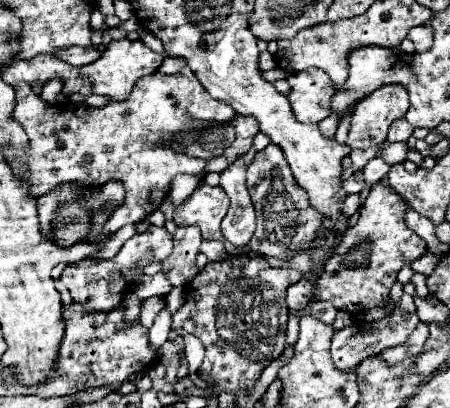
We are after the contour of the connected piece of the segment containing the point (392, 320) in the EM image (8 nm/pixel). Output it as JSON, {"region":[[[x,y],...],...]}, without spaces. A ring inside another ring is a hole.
{"region":[[[404,293],[400,297],[400,301],[396,303],[394,311],[390,315],[386,315],[384,319],[372,323],[362,322],[358,327],[350,325],[350,327],[346,327],[342,331],[336,331],[334,337],[332,337],[332,363],[336,363],[336,369],[338,371],[356,369],[364,359],[368,359],[372,355],[380,355],[380,351],[404,343],[408,339],[408,335],[416,329],[418,321],[420,319],[416,317],[414,299]]]}

